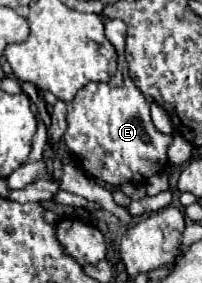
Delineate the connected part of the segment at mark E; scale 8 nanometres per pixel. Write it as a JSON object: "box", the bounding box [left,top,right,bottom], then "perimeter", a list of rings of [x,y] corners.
{"box":[62,18,172,186],"perimeter":[[[106,18],[104,28],[106,38],[118,52],[118,70],[108,82],[88,82],[78,90],[74,100],[68,102],[68,130],[62,140],[76,154],[80,168],[92,178],[112,186],[122,186],[126,182],[144,184],[150,176],[166,170],[166,148],[172,136],[154,128],[150,120],[150,102],[128,76],[128,64],[124,60],[126,24],[118,18]]]}

